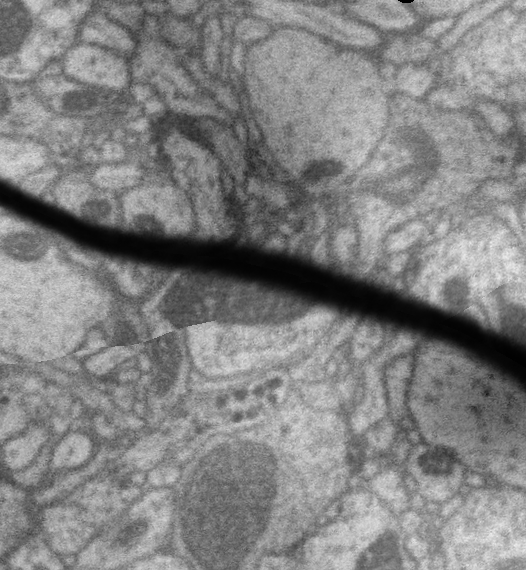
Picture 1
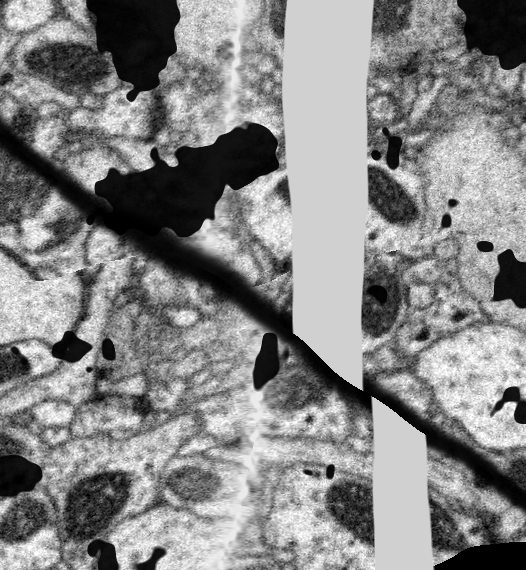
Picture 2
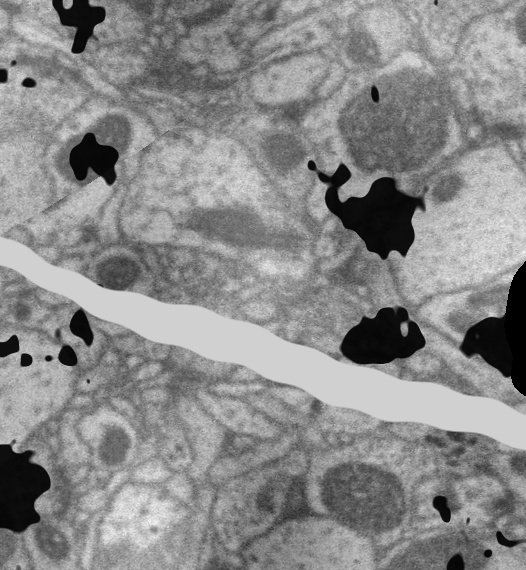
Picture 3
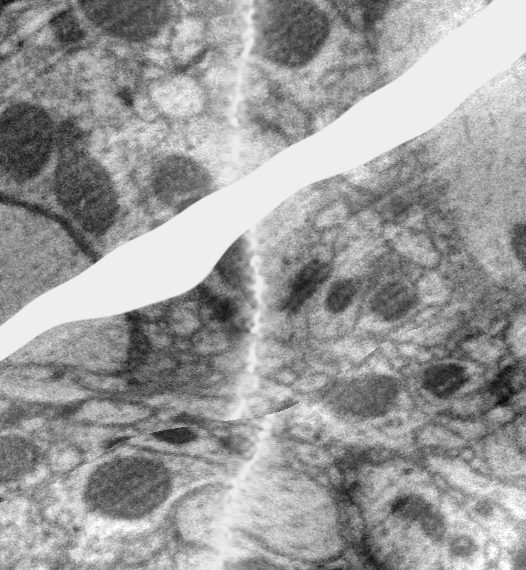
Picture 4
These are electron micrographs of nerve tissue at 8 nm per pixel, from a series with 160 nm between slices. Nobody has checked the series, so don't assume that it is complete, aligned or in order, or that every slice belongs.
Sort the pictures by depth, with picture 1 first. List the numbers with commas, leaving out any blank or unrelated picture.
1, 3, 2, 4

